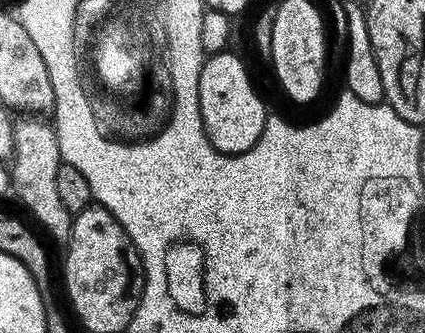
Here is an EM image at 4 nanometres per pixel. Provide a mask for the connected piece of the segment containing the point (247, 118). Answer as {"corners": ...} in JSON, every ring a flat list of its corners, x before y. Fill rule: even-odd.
{"corners":[[232,51,211,54,205,60,198,79,198,95,204,133,219,153,245,153,254,147,254,143,258,143,266,120,264,101,252,86,247,67]]}

